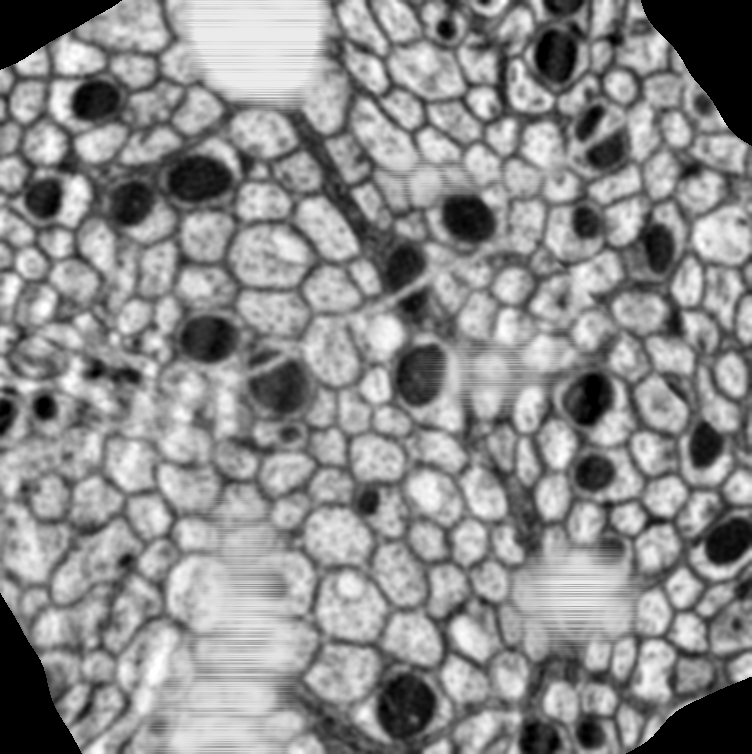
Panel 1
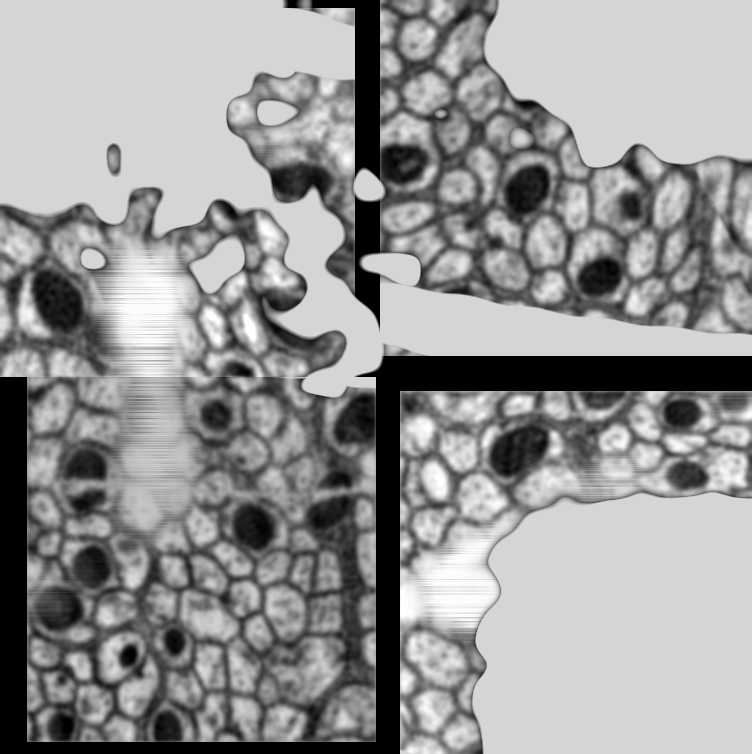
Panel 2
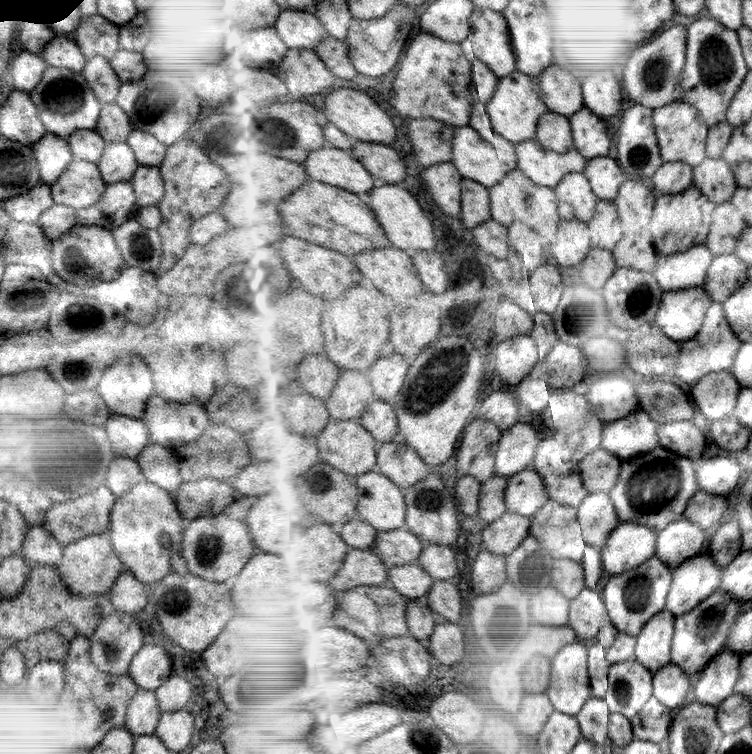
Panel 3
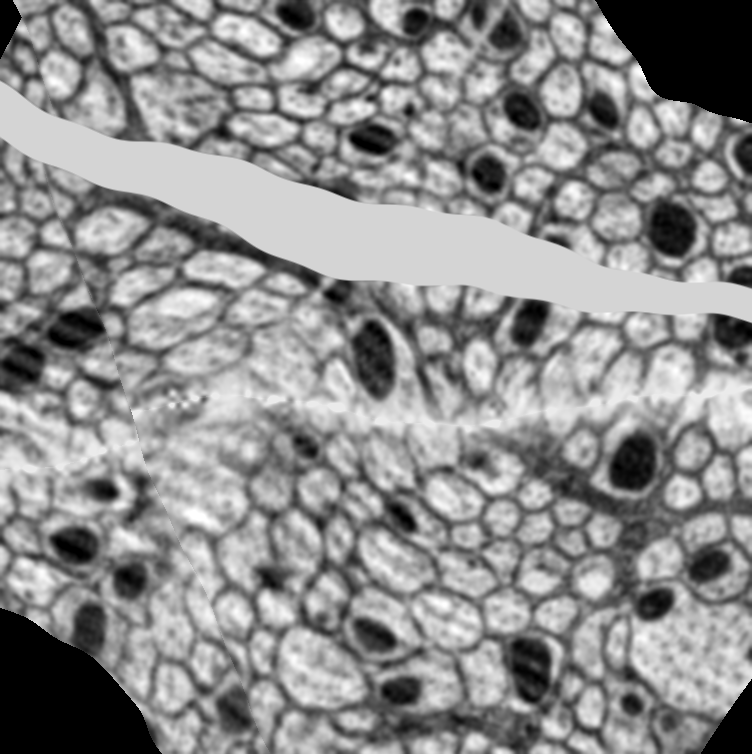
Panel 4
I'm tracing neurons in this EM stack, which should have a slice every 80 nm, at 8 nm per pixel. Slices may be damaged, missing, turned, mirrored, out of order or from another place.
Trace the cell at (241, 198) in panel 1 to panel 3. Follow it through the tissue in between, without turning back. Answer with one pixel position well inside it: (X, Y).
(332, 166)

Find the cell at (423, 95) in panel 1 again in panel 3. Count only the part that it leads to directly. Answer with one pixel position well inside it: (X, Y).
(558, 90)

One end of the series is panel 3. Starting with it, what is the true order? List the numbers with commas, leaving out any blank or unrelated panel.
3, 4, 2, 1

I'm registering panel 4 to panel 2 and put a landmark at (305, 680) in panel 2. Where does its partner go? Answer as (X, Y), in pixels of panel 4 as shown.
(159, 101)

